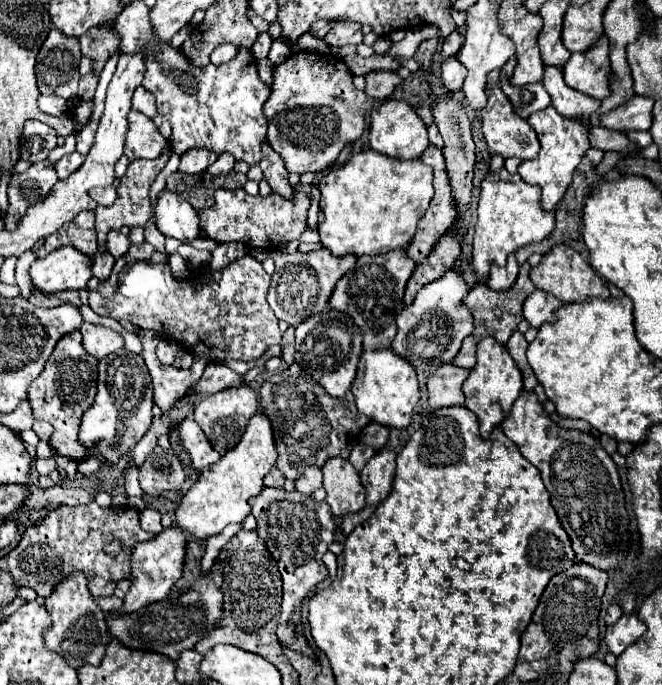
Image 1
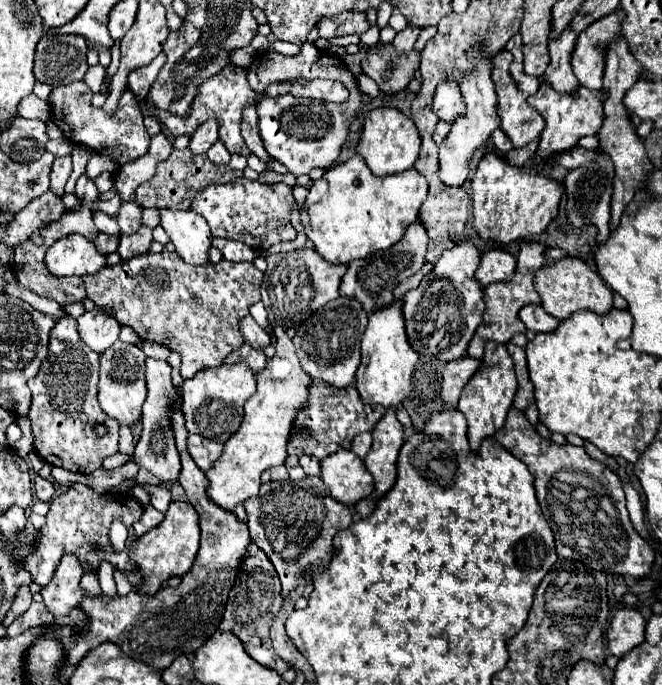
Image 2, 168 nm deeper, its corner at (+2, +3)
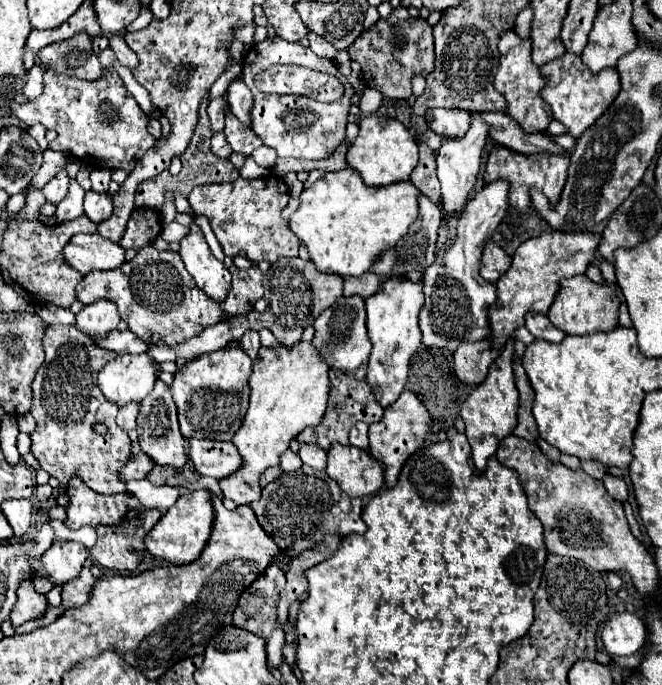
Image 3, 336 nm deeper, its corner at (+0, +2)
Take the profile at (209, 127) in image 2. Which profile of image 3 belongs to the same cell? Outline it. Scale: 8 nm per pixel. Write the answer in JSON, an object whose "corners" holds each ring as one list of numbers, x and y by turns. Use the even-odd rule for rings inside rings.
{"corners":[[219,96,219,98,213,98,211,102,209,102,209,108,207,108,207,112,209,112,209,118,211,118,211,126,213,126,213,132,219,132,219,130,223,130,223,120,225,120,225,110,227,110,227,100,223,98,223,96]]}

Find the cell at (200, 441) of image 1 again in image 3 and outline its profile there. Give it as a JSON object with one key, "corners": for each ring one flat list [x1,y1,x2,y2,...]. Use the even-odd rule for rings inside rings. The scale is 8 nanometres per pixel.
{"corners":[[189,440,189,456,201,476,223,480,241,468,241,454,233,442]]}

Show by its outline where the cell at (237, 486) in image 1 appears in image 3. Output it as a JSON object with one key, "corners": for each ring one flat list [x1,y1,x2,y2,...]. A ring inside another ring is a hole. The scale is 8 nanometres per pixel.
{"corners":[[301,340,291,348,283,344,259,348,249,384,249,410,243,418,243,426,233,436,233,444,239,448,243,466,231,474,231,478,223,478,219,482,223,496,233,500,237,506,259,500,259,476,265,472,265,468,279,464,279,456,289,448,291,438,321,422,329,396,329,364,321,358,321,352,317,352,313,342]]}

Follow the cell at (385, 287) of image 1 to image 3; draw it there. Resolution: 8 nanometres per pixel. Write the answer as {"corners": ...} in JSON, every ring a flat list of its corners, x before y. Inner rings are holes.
{"corners":[[421,194,419,196,419,216,411,224,407,236,401,238,393,250,385,252,373,264,371,272,375,272,375,274,403,274,403,272,413,272,413,270,423,272,427,266,431,266,435,262,435,242,437,242,437,228,441,224,441,214,443,214,441,206]]}

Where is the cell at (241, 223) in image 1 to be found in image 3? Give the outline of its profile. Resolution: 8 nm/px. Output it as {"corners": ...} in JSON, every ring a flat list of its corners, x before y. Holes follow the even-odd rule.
{"corners":[[273,174,257,180,237,178,235,182,227,184,195,186,187,200,195,214,201,214,209,220,223,254,229,258,245,252,253,262,277,262,279,258,295,258,299,252,299,238,281,218,281,212,289,202,289,188,281,178]]}

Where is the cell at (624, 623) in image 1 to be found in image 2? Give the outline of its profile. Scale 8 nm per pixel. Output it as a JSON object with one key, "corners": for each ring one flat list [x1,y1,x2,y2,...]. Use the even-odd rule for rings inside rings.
{"corners":[[619,609,607,631,607,647,611,655,623,657,627,651,643,643,645,619,635,609]]}

